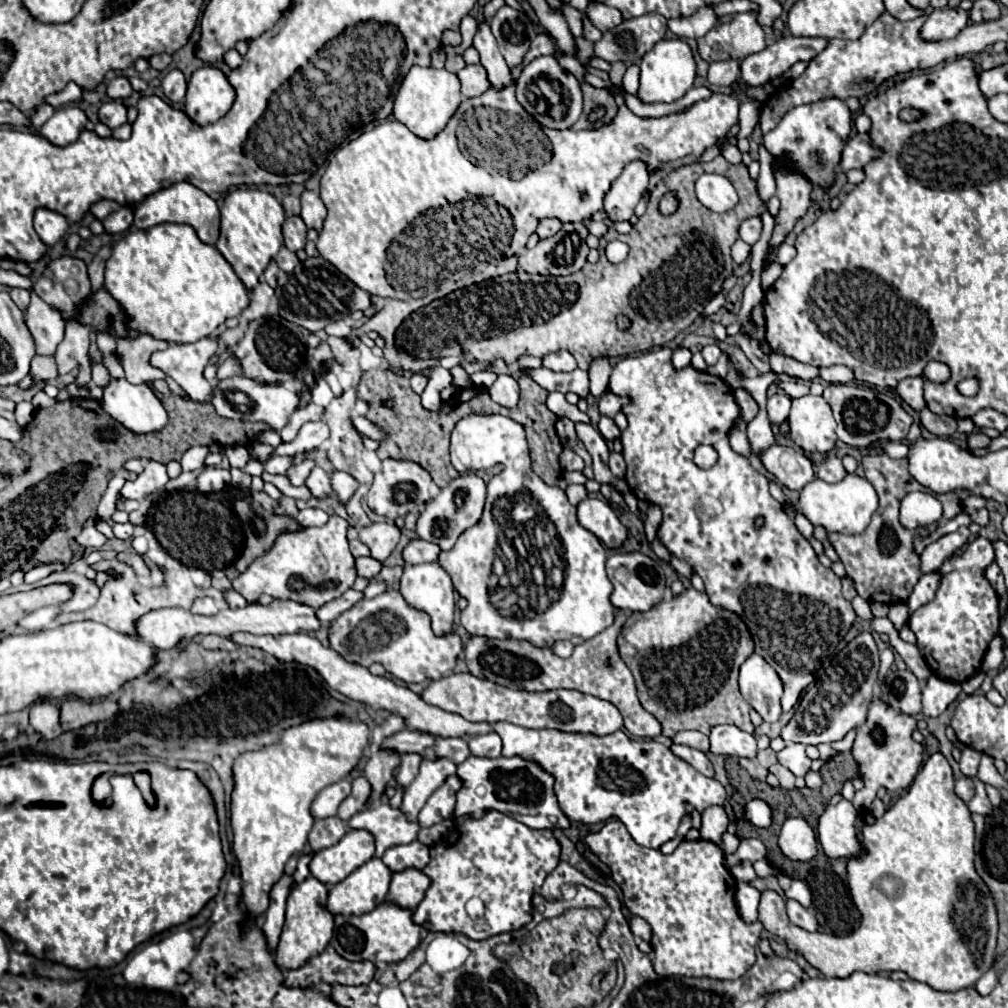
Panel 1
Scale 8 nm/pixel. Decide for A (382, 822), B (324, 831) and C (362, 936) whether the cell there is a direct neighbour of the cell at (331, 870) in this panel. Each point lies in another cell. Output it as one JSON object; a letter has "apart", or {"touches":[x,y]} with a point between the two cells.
{"A":{"touches":[369,832]},"B":{"touches":[333,844]},"C":"apart"}

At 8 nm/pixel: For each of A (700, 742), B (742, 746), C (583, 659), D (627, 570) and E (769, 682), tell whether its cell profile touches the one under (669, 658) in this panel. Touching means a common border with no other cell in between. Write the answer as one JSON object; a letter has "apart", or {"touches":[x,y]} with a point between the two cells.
{"A":{"touches":[690,729]},"B":{"touches":[731,724]},"C":{"touches":[633,678]},"D":{"touches":[646,610]},"E":{"touches":[738,680]}}

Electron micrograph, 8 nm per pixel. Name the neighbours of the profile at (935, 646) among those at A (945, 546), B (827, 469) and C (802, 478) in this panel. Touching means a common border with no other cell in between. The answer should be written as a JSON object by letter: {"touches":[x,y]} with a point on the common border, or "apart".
{"A":{"touches":[945,559]},"B":"apart","C":"apart"}

